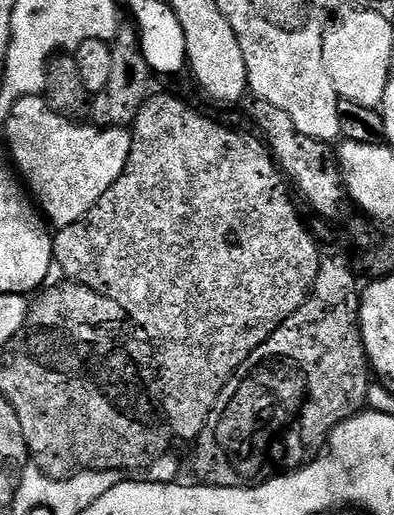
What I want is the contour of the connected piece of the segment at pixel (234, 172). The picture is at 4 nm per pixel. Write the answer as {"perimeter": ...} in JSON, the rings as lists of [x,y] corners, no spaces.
{"perimeter":[[[151,94],[146,103],[140,109],[140,113],[134,118],[132,124],[132,138],[130,141],[130,152],[128,161],[124,165],[124,173],[92,205],[92,209],[81,219],[67,227],[57,228],[54,235],[54,262],[57,270],[68,276],[77,276],[78,279],[85,280],[88,287],[98,288],[100,294],[108,297],[115,296],[118,301],[125,304],[133,315],[137,316],[138,322],[146,324],[146,329],[157,340],[157,347],[161,352],[162,375],[165,376],[166,392],[164,397],[164,408],[173,419],[176,428],[176,440],[190,439],[196,441],[202,435],[204,425],[224,389],[224,385],[234,376],[236,369],[248,361],[248,357],[310,295],[310,290],[314,288],[314,282],[318,276],[318,252],[319,244],[314,244],[314,239],[310,236],[308,228],[302,224],[302,219],[298,216],[298,211],[294,208],[294,203],[290,200],[291,188],[284,178],[283,172],[274,161],[265,142],[261,138],[253,139],[250,135],[241,135],[238,131],[233,131],[230,127],[225,127],[222,123],[217,123],[214,119],[209,119],[206,115],[201,115],[198,111],[193,111],[182,99],[177,99],[174,95]]]}

